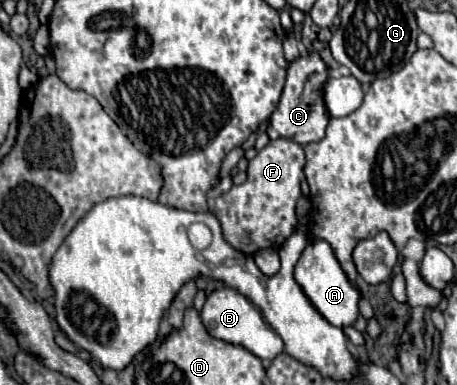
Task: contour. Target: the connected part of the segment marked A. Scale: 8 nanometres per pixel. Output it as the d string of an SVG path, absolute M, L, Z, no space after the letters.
M314 239L310 245L306 245L306 249L302 251L302 255L296 263L294 277L296 277L298 285L302 287L302 291L306 293L306 297L312 301L312 305L320 311L320 315L324 319L328 319L334 327L354 325L356 317L360 315L358 301L360 301L362 295L360 295L358 287L348 279L344 269L340 267L340 263L338 263L332 247L328 245L328 241Z

